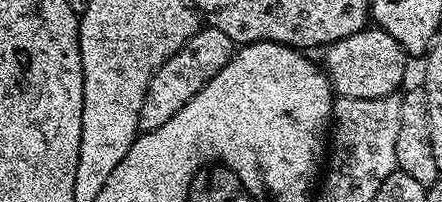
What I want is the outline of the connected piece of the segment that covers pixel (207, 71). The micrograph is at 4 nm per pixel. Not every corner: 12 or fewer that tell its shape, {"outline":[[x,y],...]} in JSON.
{"outline":[[199,28],[152,76],[139,131],[172,120],[235,42]]}

